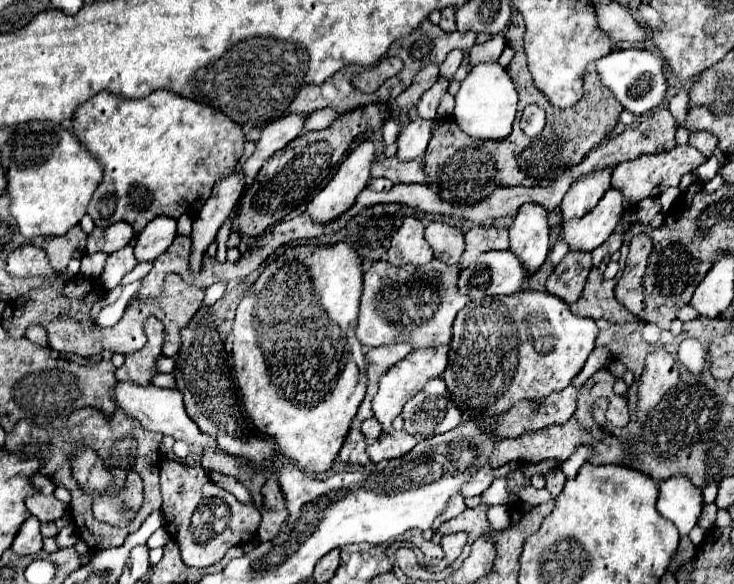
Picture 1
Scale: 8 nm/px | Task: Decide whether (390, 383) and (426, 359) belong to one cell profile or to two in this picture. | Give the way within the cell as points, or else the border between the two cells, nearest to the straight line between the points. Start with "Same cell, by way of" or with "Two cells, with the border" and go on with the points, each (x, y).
Same cell, by way of (409, 373)

